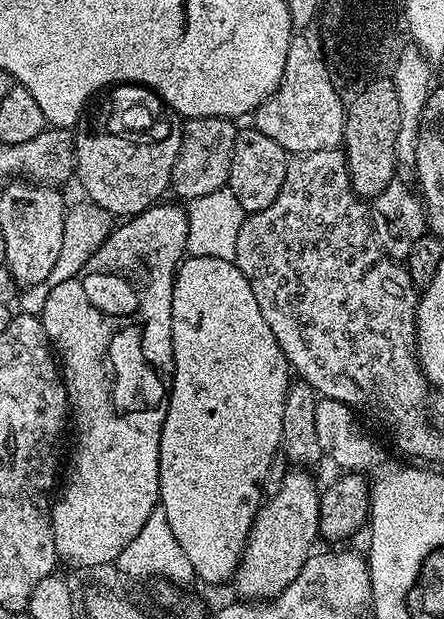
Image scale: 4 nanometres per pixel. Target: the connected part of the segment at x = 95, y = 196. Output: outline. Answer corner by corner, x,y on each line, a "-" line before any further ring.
100,110
89,130
76,130
74,141
76,144
75,181
80,181
80,186
85,190
87,201
100,206
113,216
131,216
148,210
161,201
160,198
168,190
168,185
173,185
176,174
176,159
180,157
181,123
160,122
156,126
156,142
144,130
132,130
129,134
119,134
116,130
108,130
112,118
106,111

